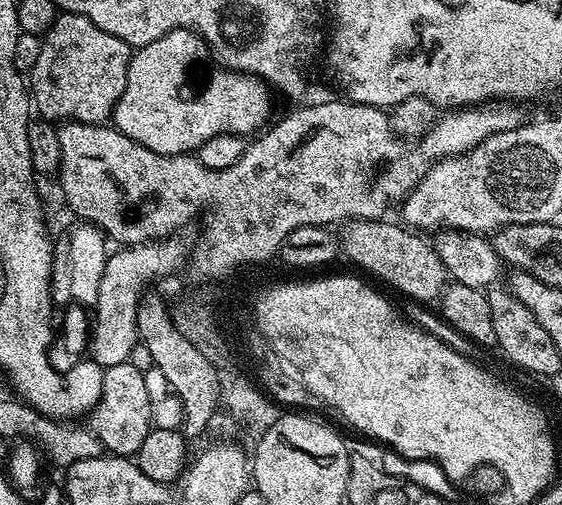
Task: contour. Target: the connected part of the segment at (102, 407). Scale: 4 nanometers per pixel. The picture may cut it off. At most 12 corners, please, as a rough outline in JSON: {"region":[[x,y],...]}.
{"region":[[130,361],[102,371],[88,428],[133,459],[155,425],[146,377]]}

